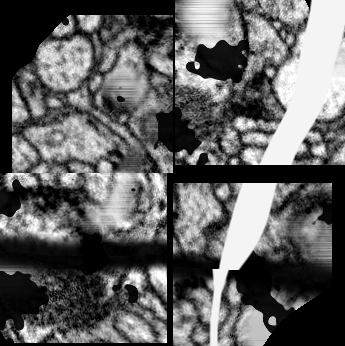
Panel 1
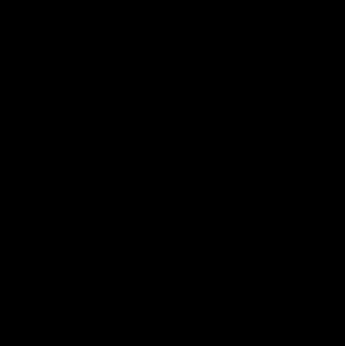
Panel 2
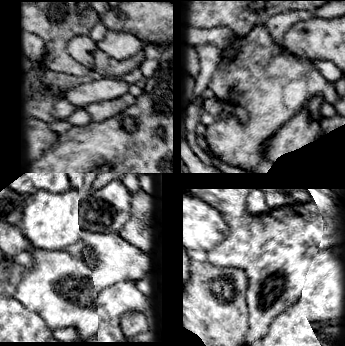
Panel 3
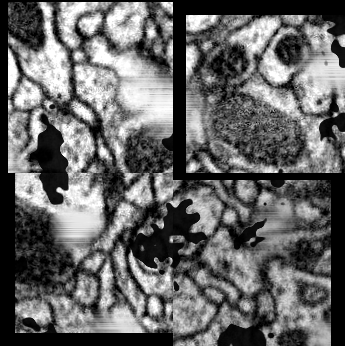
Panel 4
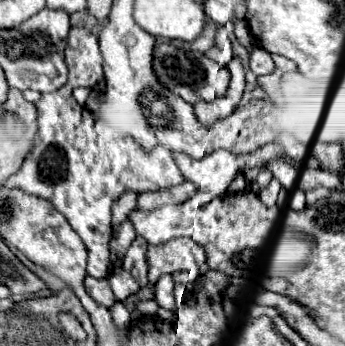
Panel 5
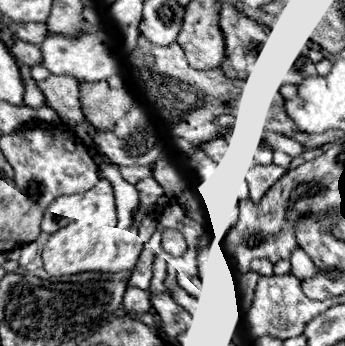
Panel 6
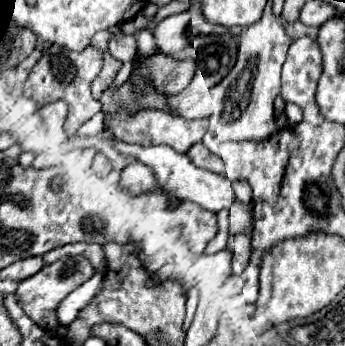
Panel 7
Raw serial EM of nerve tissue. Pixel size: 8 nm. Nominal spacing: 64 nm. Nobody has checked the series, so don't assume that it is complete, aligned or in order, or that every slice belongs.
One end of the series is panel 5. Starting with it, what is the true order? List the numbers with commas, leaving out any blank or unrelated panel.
5, 7, 3, 1, 6, 4

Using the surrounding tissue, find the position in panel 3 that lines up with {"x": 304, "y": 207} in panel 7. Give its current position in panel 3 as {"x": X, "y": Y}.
{"x": 288, "y": 283}

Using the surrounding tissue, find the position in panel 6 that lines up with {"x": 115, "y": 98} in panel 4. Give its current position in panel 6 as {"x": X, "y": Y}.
{"x": 86, "y": 106}

